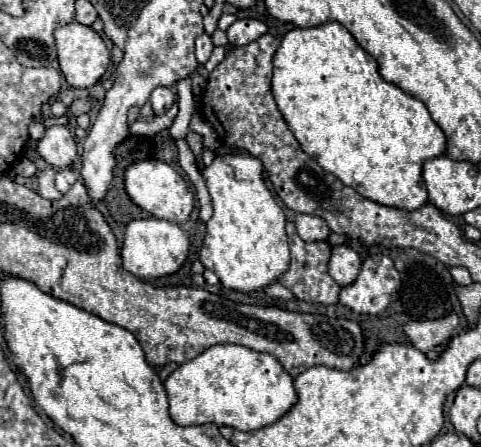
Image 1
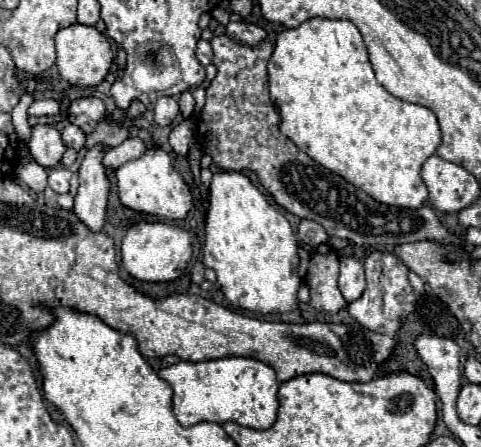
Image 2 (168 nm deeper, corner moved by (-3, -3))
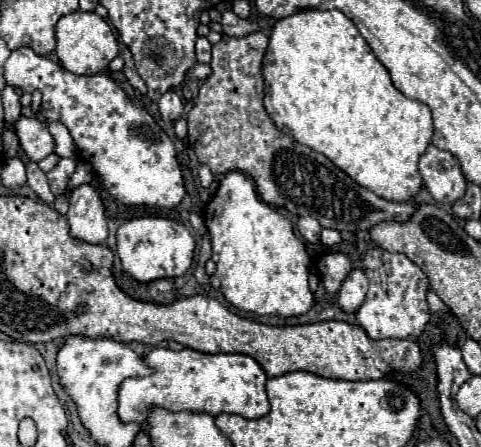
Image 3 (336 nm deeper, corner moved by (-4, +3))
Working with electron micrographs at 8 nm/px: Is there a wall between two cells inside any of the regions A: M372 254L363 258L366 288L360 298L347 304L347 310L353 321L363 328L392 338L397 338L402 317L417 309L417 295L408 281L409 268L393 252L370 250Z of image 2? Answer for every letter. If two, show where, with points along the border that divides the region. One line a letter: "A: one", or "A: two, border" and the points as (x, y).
A: one

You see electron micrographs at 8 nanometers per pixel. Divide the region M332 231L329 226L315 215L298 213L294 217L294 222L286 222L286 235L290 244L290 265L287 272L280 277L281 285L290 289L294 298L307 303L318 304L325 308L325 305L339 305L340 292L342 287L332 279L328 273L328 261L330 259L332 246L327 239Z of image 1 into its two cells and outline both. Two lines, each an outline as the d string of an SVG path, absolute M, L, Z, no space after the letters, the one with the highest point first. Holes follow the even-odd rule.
M298 213L294 217L294 222L297 234L306 242L325 241L332 234L324 219L315 215Z
M286 222L286 235L290 244L290 265L287 272L280 277L281 285L290 289L294 298L307 303L318 304L325 308L325 305L339 305L340 292L342 287L332 279L328 273L328 261L330 259L332 246L328 241L306 242L297 234L295 222Z

